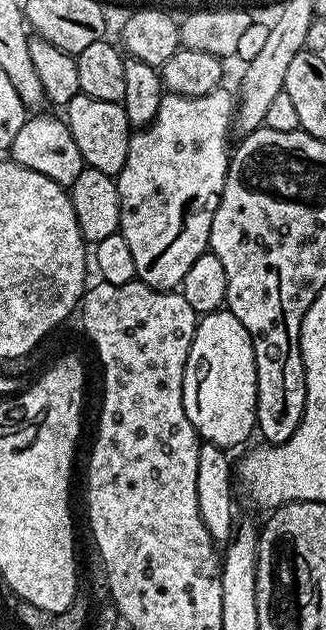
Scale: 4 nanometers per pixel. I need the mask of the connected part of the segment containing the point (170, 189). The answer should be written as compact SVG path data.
M218 88L210 94L188 98L182 94L166 93L159 104L157 117L148 126L138 129L129 139L129 155L123 164L120 174L116 175L119 204L121 205L121 225L119 233L127 240L131 248L131 256L135 260L135 272L140 281L145 282L151 289L176 291L181 284L181 278L187 276L187 268L199 260L199 256L210 249L209 233L211 232L212 218L215 208L221 199L221 189L227 176L227 168L231 157L231 119L235 113L234 95L229 95L225 88Z

